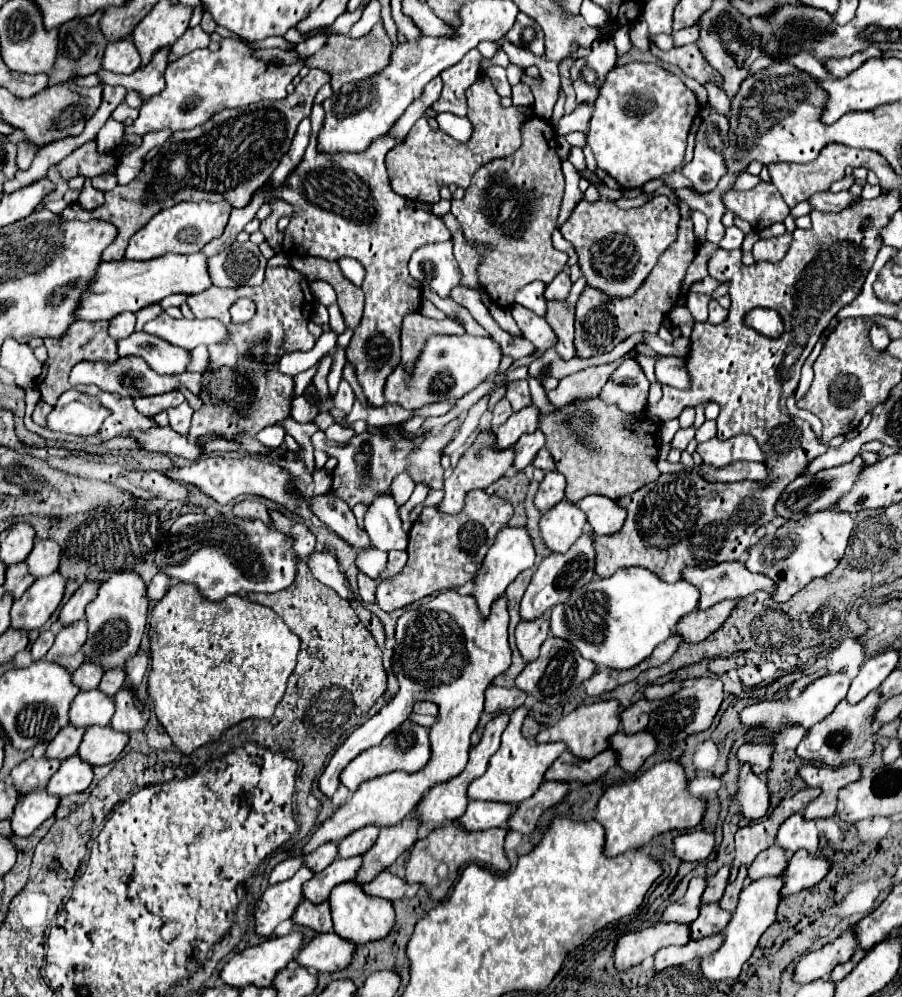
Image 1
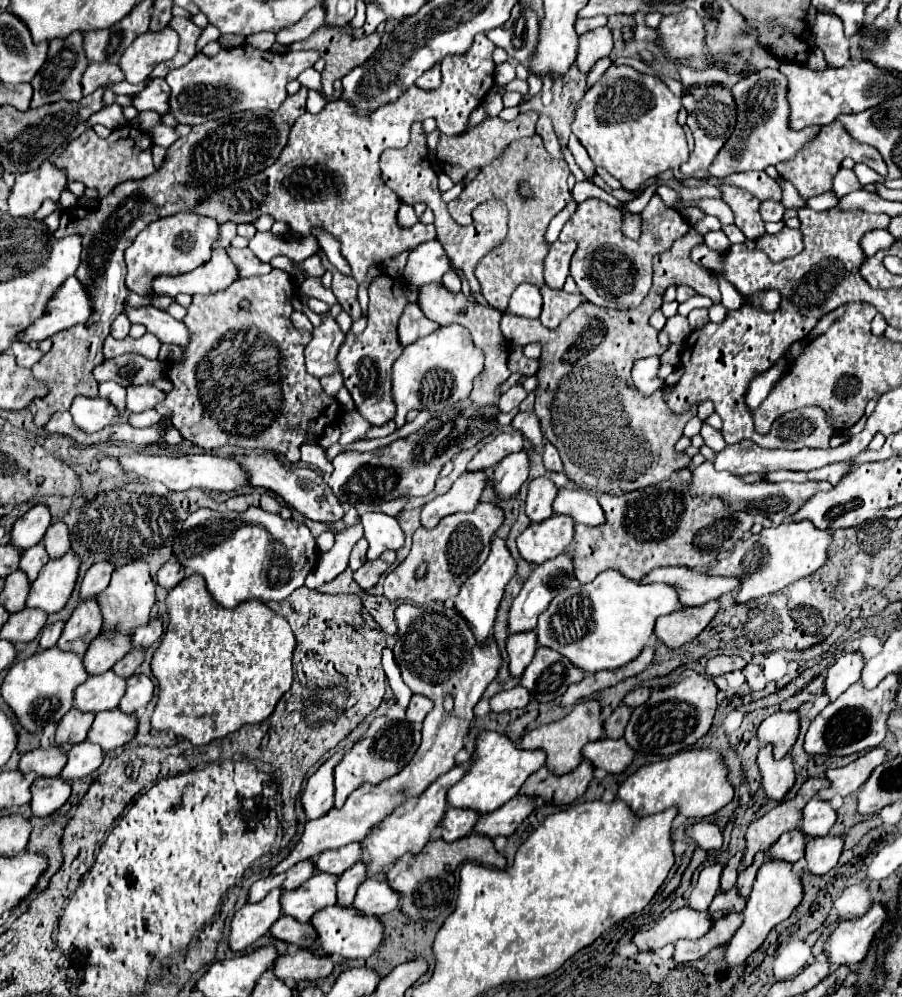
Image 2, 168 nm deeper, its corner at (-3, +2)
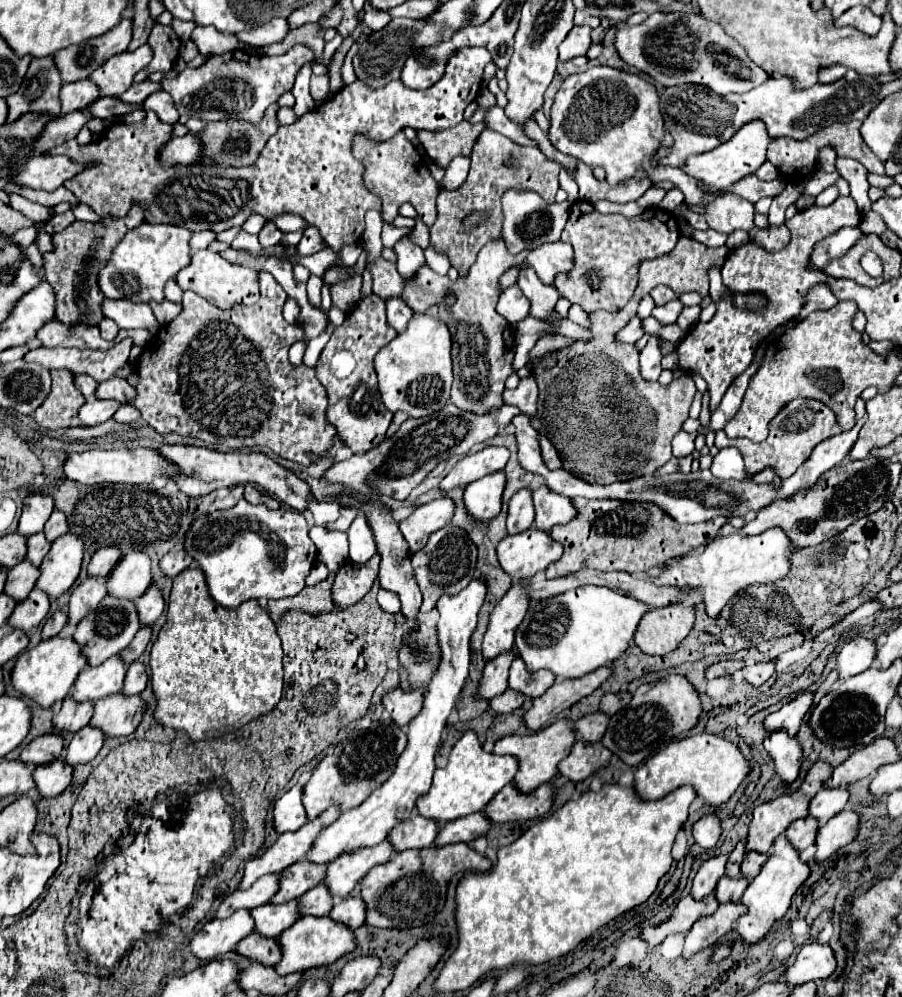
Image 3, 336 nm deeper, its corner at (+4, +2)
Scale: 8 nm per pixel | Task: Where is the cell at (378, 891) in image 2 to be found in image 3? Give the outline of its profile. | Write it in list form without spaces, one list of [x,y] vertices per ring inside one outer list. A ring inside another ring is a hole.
[[[347,896],[335,902],[333,910],[329,912],[329,916],[335,922],[341,922],[349,928],[359,928],[365,924],[365,916],[367,916],[367,908],[363,906],[363,900],[359,896]]]

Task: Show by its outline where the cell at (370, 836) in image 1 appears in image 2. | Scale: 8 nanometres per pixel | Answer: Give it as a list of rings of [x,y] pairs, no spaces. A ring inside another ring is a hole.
[[[354,842],[354,844],[346,844],[342,848],[336,848],[336,850],[322,852],[318,858],[312,860],[312,864],[318,872],[338,876],[344,870],[348,870],[350,866],[354,866],[354,862],[358,862],[358,858],[362,858],[362,846],[358,846],[358,842]]]

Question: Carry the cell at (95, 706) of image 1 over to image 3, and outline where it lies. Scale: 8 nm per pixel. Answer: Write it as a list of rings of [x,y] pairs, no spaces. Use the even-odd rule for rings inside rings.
[[[119,656],[109,658],[103,662],[103,666],[87,666],[75,680],[71,698],[75,702],[97,702],[101,698],[107,698],[111,694],[121,692],[123,678],[125,678],[127,666],[119,660]]]

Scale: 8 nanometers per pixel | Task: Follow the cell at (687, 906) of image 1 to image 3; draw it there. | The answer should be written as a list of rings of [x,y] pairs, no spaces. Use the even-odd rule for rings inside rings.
[[[723,854],[703,862],[699,872],[695,874],[691,896],[695,896],[699,900],[699,898],[705,898],[707,894],[711,894],[719,882],[719,878],[725,874],[725,862],[727,862],[727,856],[723,856]]]

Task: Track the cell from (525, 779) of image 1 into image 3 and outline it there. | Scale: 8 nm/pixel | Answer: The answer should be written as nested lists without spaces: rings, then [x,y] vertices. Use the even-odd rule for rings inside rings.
[[[467,730],[449,754],[449,764],[445,768],[435,770],[431,790],[417,800],[417,810],[425,818],[435,818],[439,822],[451,822],[461,816],[481,812],[491,798],[507,786],[519,770],[519,760],[515,756],[497,756],[493,752],[485,752],[473,730]]]

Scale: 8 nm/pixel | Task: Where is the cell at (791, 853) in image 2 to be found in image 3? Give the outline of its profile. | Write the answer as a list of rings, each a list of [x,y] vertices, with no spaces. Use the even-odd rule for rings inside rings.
[[[811,816],[795,820],[789,828],[787,828],[787,840],[791,842],[791,846],[795,846],[795,850],[803,852],[807,846],[815,844],[815,834],[817,834],[819,822]]]

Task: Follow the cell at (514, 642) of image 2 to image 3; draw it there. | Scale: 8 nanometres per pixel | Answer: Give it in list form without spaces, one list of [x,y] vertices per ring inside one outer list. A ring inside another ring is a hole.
[[[507,650],[507,654],[499,654],[499,658],[493,658],[491,662],[487,662],[485,670],[483,670],[483,678],[481,678],[481,688],[479,688],[479,696],[491,700],[493,696],[503,694],[503,690],[507,690],[507,670],[511,666],[511,662],[515,660],[515,650]]]

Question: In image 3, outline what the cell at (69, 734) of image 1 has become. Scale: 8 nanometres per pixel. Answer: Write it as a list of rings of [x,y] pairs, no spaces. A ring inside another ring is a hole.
[[[65,698],[59,712],[53,716],[53,724],[61,732],[79,732],[79,728],[87,726],[93,716],[93,702],[75,702],[73,698]]]

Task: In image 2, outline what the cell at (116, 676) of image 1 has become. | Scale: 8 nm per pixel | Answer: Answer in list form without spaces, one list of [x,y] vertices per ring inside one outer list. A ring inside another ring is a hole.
[[[136,646],[136,648],[132,648],[120,662],[116,662],[114,664],[114,672],[116,674],[122,674],[122,678],[130,678],[138,668],[140,668],[140,664],[144,662],[144,648],[142,646]]]

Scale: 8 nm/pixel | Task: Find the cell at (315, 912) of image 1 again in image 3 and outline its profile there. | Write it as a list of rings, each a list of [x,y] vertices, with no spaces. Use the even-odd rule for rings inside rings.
[[[255,932],[237,944],[237,952],[267,966],[277,964],[281,958],[277,938],[263,938],[263,934],[255,934]]]

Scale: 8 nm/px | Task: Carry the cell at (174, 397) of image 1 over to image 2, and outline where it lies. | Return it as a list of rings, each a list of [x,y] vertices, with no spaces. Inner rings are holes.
[[[128,386],[126,388],[126,410],[128,412],[144,412],[162,402],[160,390],[154,386]]]

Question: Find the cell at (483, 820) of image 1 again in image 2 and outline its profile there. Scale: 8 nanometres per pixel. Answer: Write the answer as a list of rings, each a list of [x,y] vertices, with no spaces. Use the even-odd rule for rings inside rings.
[[[448,808],[442,822],[440,822],[440,838],[444,842],[454,842],[458,838],[464,838],[472,832],[476,818],[480,818],[474,810],[454,810]]]

